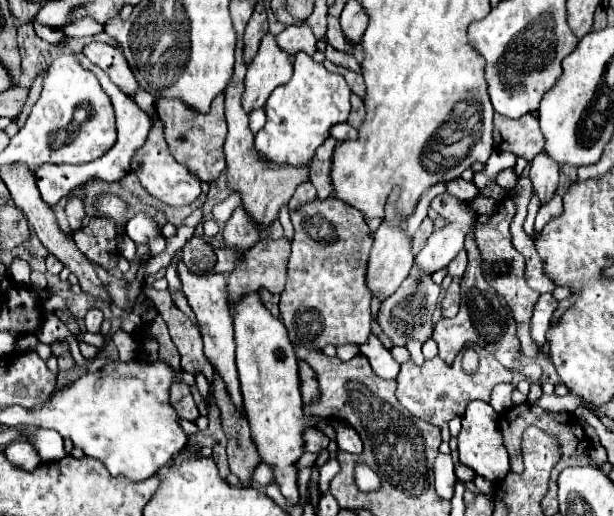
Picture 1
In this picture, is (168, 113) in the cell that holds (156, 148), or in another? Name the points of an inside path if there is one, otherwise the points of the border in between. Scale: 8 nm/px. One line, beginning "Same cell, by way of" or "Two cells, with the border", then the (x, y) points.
Two cells, with the border (153, 114), (157, 115), (159, 121), (163, 124), (164, 138), (176, 162), (185, 166), (201, 181)

